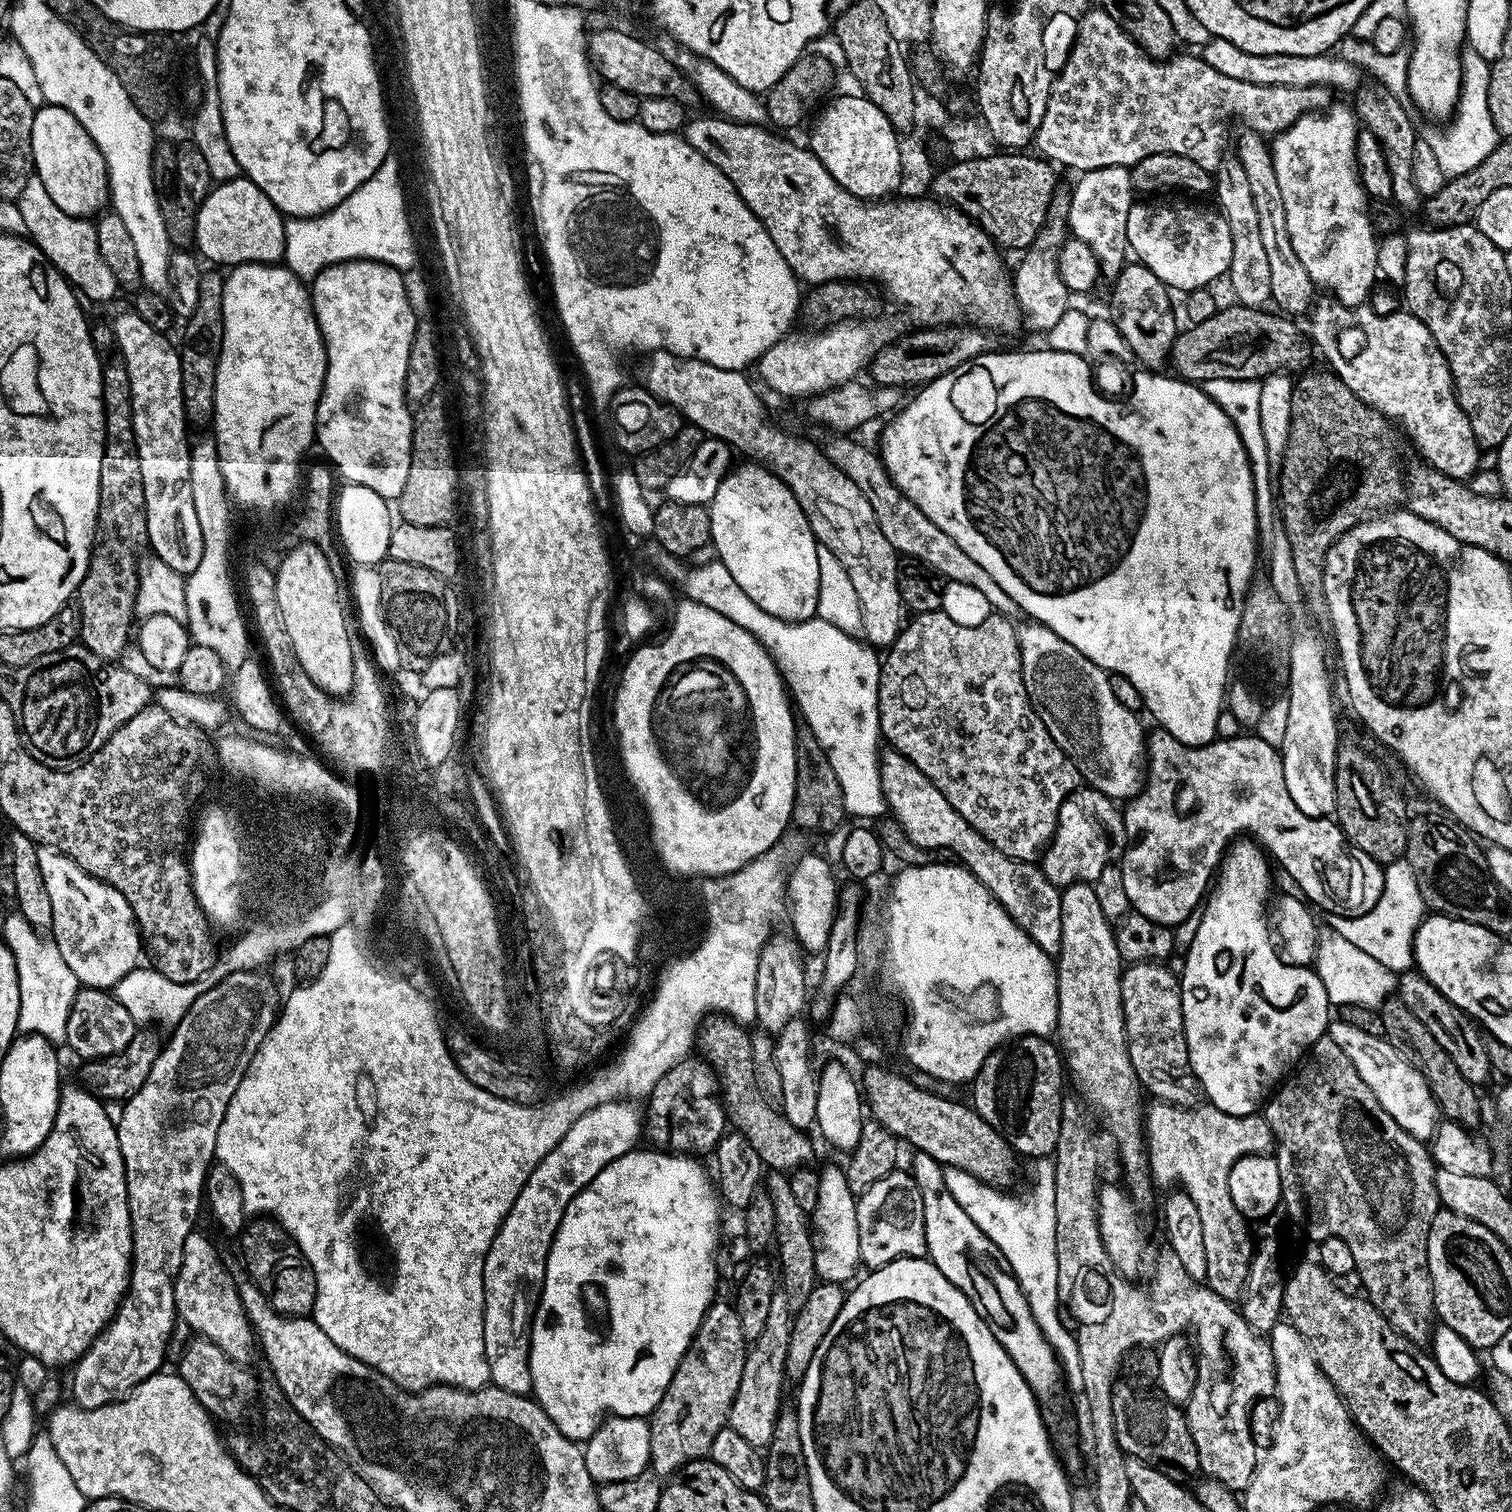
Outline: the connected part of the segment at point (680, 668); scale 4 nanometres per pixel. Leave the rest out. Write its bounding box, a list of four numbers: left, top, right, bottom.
[648,656,760,812]

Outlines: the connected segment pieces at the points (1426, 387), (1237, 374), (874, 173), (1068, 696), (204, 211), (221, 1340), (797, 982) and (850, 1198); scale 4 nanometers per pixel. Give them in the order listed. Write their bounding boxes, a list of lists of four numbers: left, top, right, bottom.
[[1310,299,1482,481],[1169,304,1310,384],[808,93,900,199],[1016,622,1146,802],[194,174,285,266],[176,1230,258,1365],[754,934,810,1034],[810,1167,862,1285]]

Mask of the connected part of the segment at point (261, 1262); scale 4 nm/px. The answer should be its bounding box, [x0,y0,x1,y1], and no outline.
[238,1218,316,1316]

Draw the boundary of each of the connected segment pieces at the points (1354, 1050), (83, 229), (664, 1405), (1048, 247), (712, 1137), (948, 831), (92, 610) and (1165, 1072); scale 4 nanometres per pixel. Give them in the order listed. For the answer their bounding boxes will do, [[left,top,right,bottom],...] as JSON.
[[1326,1018,1441,1141],[18,174,117,304],[650,1302,746,1478],[1014,194,1070,334],[642,1058,726,1154],[880,750,1062,954],[74,323,148,662],[1120,962,1202,1108]]

